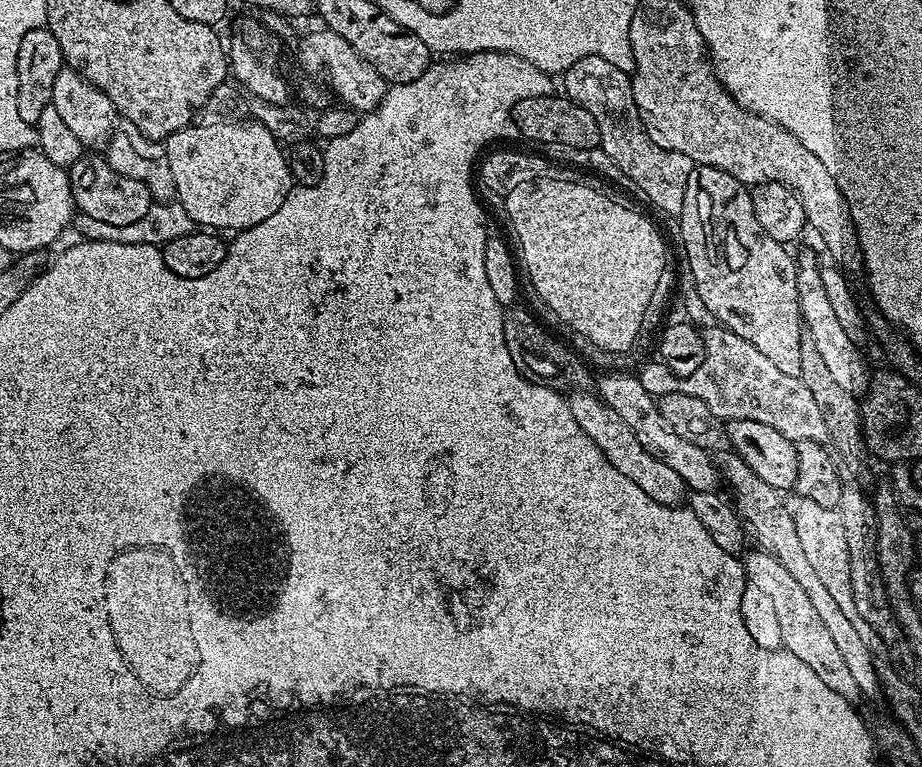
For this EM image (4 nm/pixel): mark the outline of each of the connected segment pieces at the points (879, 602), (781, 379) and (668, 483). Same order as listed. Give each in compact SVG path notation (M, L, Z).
M841 487L838 511L842 518L842 530L846 530L846 550L850 550L850 574L856 605L864 621L884 640L885 645L901 643L901 629L887 598L884 579L876 557L876 505L856 488Z
M723 326L704 328L704 357L694 374L683 377L682 390L694 398L702 398L717 421L753 420L774 426L778 434L786 434L793 442L805 440L824 444L828 440L826 421L814 403L814 394L806 390L799 376L782 374L762 350L750 346L738 334Z
M586 390L573 391L576 393L567 401L568 410L574 414L573 422L582 426L590 442L602 450L608 467L618 470L618 474L623 474L625 478L630 478L630 482L634 482L634 486L642 489L649 498L654 498L654 502L679 505L686 496L684 479L671 466L666 466L666 462L658 462L658 458L654 458L654 454L650 454L650 450L638 442L630 430L629 421L620 412L610 410L610 406L606 406L597 395L590 396L584 391Z

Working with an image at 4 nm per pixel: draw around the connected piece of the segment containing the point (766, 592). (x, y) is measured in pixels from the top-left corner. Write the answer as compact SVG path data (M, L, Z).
M759 548L749 549L743 557L744 592L740 612L751 638L763 649L774 649L794 654L810 667L830 690L848 693L848 696L860 696L862 690L856 685L858 676L846 667L838 646L830 635L830 630L822 623L806 591L801 588L788 568L774 555Z

